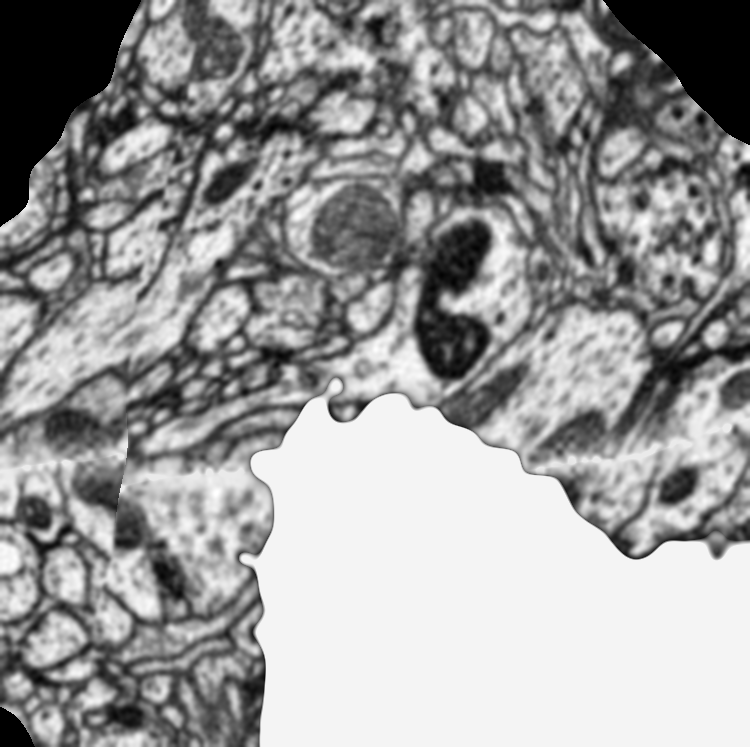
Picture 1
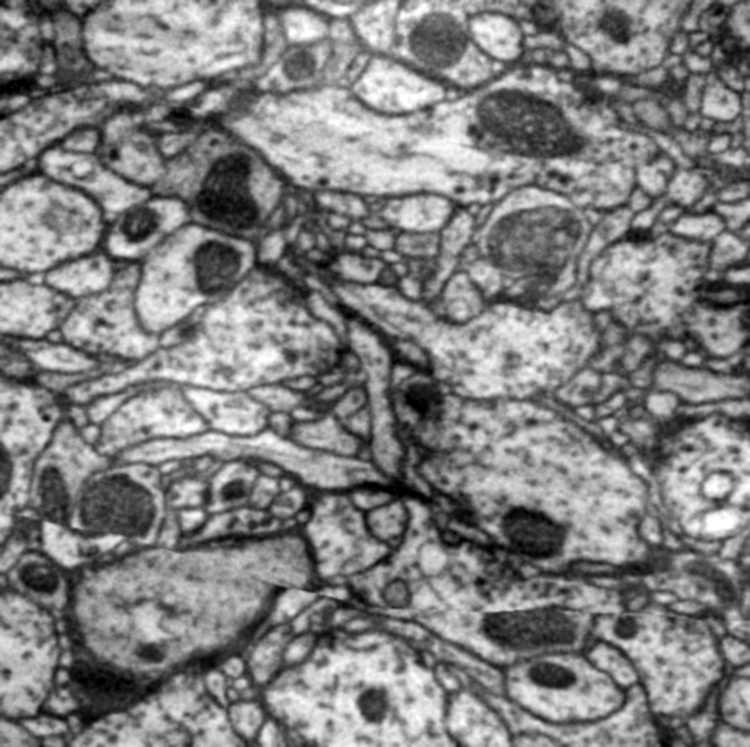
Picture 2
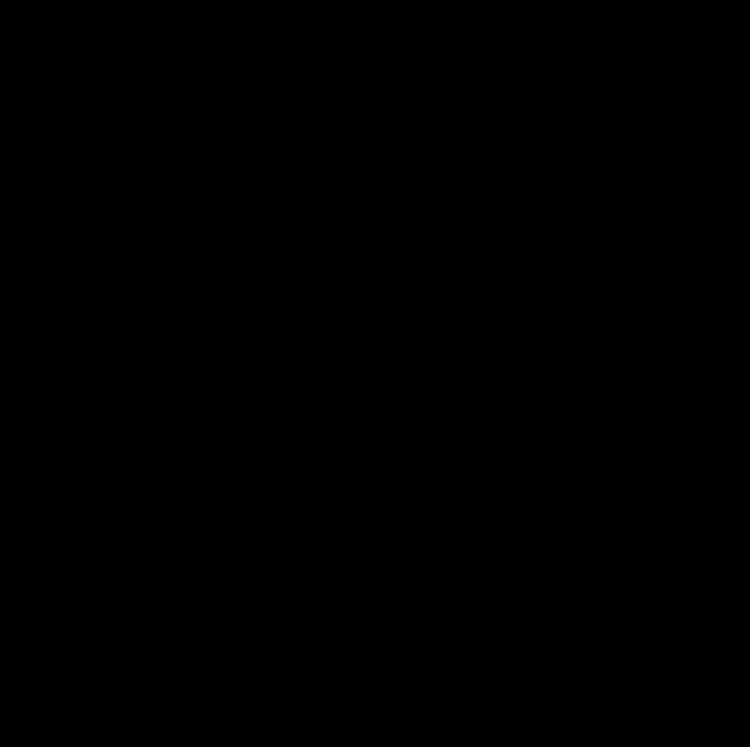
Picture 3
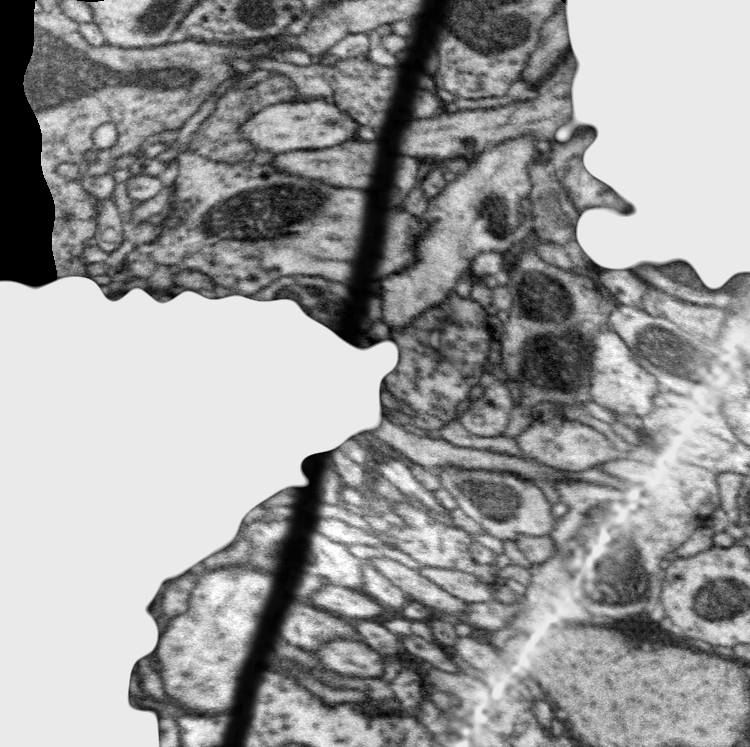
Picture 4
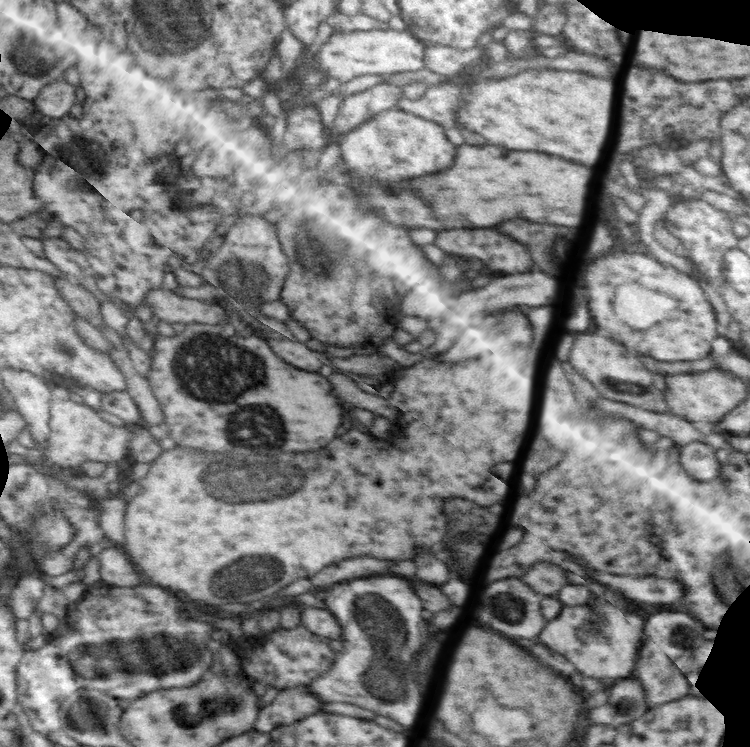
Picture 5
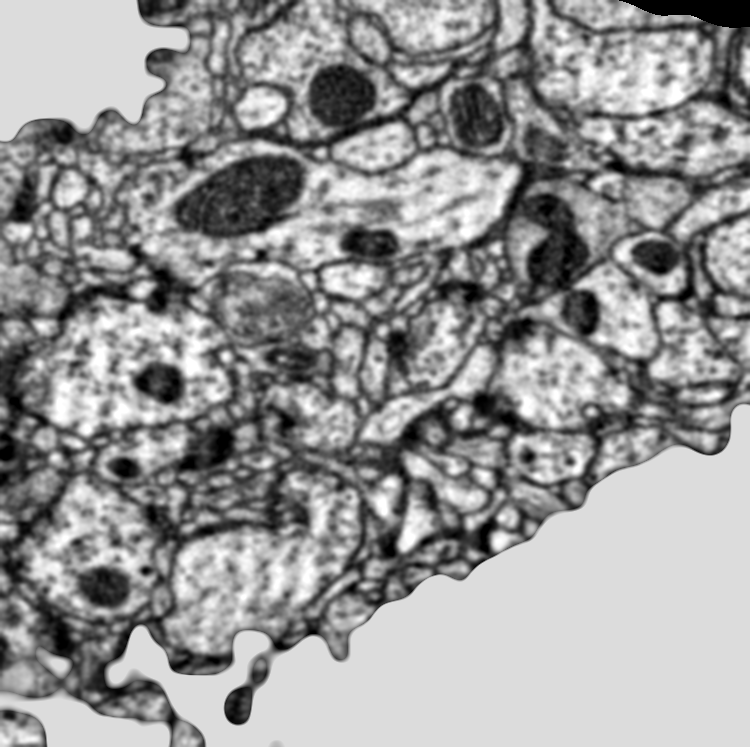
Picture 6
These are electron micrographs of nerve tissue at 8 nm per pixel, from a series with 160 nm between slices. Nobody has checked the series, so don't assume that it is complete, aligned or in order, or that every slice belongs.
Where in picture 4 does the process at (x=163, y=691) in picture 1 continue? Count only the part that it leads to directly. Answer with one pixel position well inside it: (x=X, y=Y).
(x=506, y=505)

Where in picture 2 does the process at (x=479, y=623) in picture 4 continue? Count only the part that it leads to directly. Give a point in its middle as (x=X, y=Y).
(x=189, y=492)

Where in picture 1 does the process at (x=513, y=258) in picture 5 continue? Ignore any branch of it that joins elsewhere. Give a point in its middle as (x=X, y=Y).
(x=152, y=383)

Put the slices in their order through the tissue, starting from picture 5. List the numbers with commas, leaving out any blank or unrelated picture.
5, 1, 2, 6, 4

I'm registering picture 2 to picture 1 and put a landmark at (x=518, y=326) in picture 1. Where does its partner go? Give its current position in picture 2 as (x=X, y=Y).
(x=562, y=395)

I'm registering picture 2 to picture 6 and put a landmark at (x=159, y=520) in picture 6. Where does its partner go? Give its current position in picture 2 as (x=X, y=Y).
(x=650, y=446)

